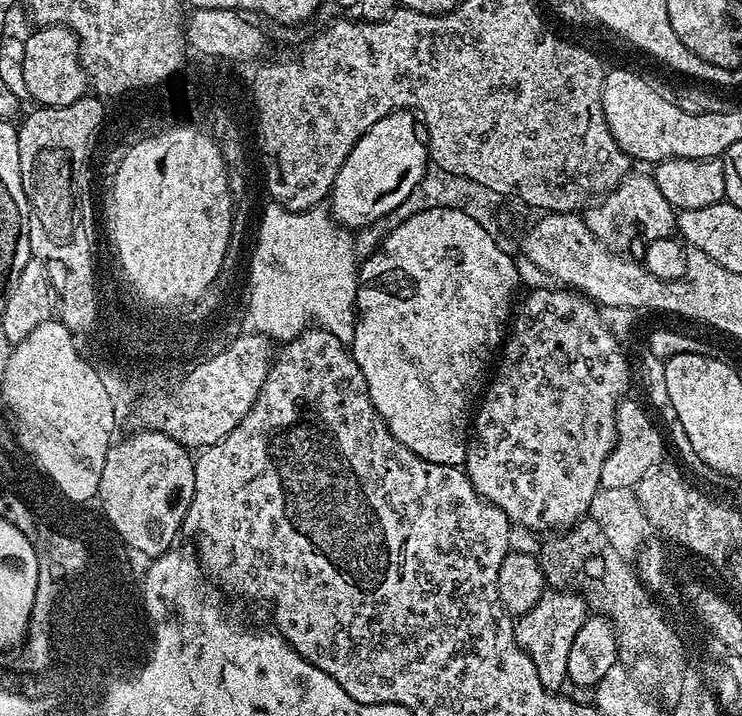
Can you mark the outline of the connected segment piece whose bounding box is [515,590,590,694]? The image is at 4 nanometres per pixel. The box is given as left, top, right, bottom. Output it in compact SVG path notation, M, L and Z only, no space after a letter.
M545 590L542 598L538 598L538 606L515 621L516 641L522 650L534 662L534 670L538 670L538 679L546 690L556 694L568 680L566 662L570 659L570 646L578 630L588 620L590 609L588 603L577 592L561 592L559 590Z

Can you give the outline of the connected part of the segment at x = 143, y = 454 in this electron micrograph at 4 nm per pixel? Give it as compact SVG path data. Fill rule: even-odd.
M136 430L133 436L125 440L117 439L109 447L104 456L102 466L102 482L104 507L112 517L112 523L131 540L137 548L151 552L154 557L161 556L177 543L176 535L181 535L184 519L190 510L190 502L194 498L194 466L193 453L183 444L174 442L161 432Z

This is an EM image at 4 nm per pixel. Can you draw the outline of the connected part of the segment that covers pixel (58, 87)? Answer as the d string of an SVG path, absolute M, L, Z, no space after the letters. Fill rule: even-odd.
M61 24L40 26L29 36L23 37L26 55L22 62L22 75L26 78L26 90L37 105L70 106L86 95L89 83L87 76L80 76L80 64L76 64L76 43L78 38Z

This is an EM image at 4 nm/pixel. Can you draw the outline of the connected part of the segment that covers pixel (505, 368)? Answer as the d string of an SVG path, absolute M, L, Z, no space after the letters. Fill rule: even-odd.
M543 286L527 293L524 301L519 301L510 324L510 331L502 344L504 357L499 357L494 368L494 375L487 381L486 387L474 412L474 431L467 443L466 471L474 490L483 500L489 500L508 516L513 525L521 524L524 528L533 528L536 532L552 534L557 530L567 530L577 520L589 515L588 507L592 504L596 492L601 491L600 475L602 464L616 444L616 408L625 399L628 388L628 360L624 357L624 348L616 340L611 327L600 317L601 309L587 296L569 290L564 286Z

